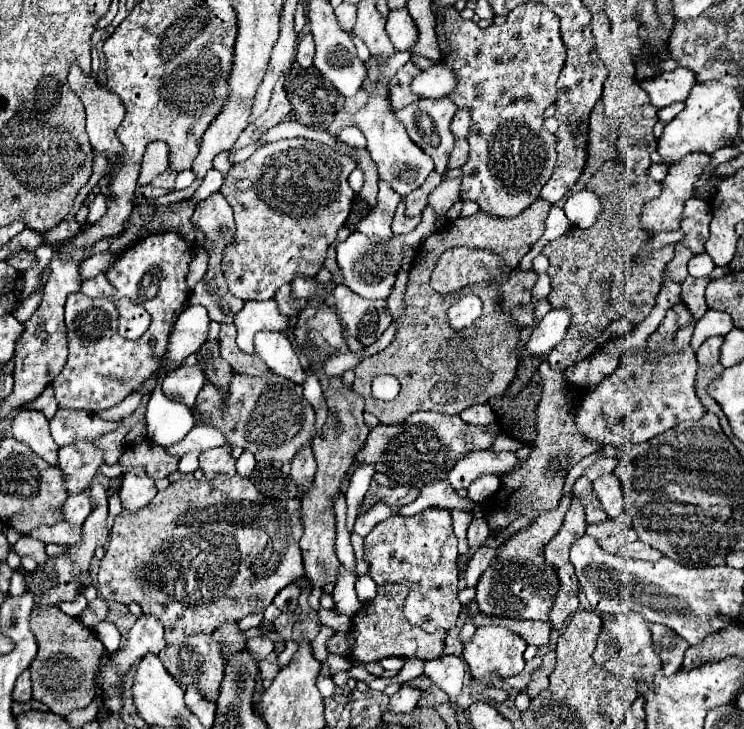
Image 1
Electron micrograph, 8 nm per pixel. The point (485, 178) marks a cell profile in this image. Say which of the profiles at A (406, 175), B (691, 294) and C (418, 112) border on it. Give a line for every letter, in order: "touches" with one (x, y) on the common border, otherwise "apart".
A: apart
B: apart
C: touches (453, 101)

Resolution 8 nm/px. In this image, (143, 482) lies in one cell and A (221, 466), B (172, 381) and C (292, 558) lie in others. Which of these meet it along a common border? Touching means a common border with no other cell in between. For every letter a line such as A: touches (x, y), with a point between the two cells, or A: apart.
A: apart
B: apart
C: touches (141, 508)

